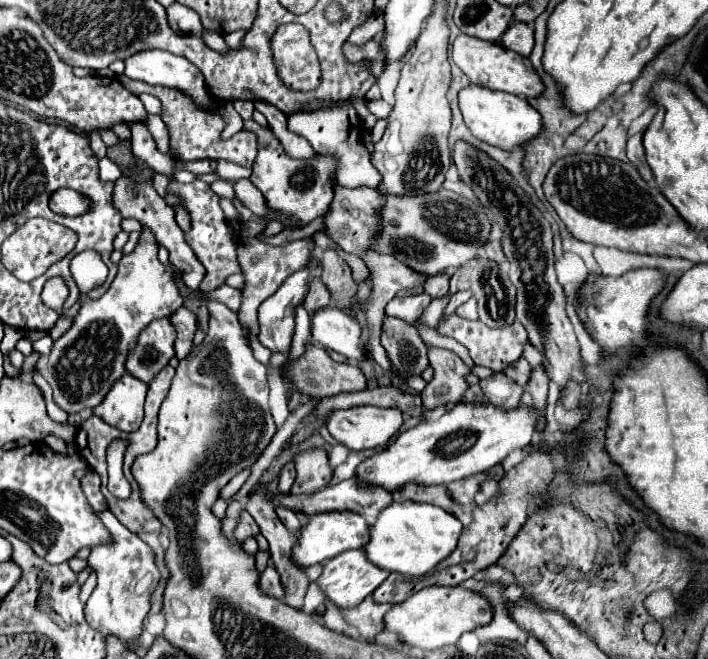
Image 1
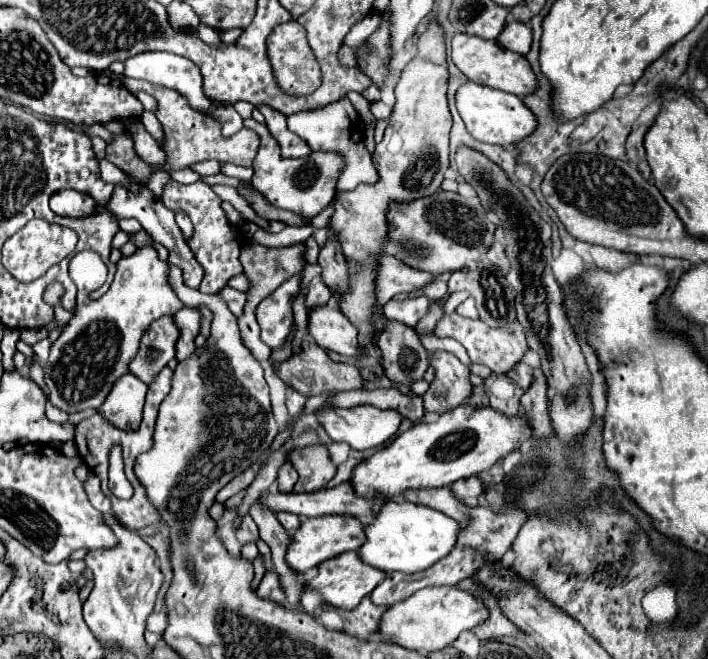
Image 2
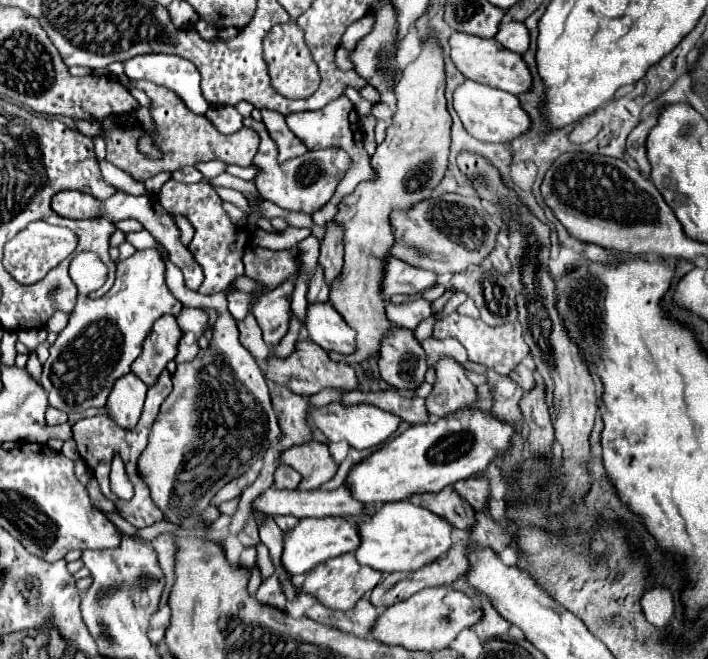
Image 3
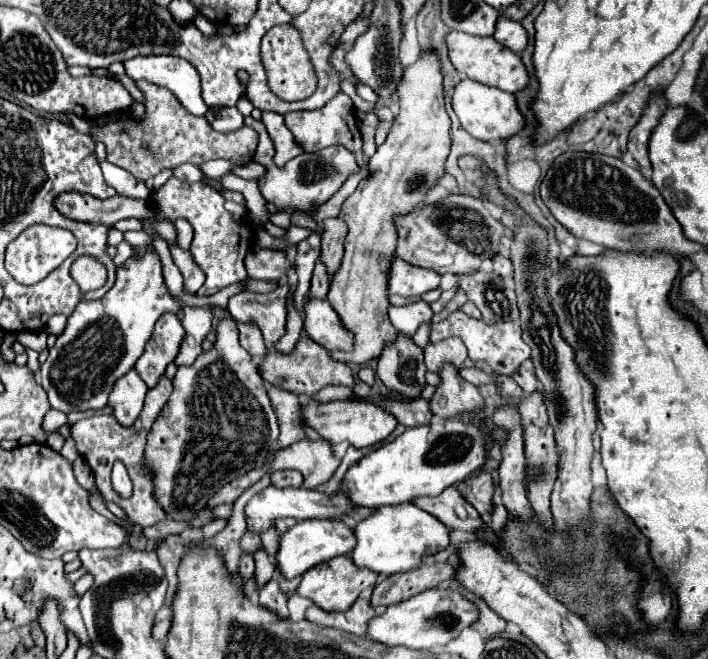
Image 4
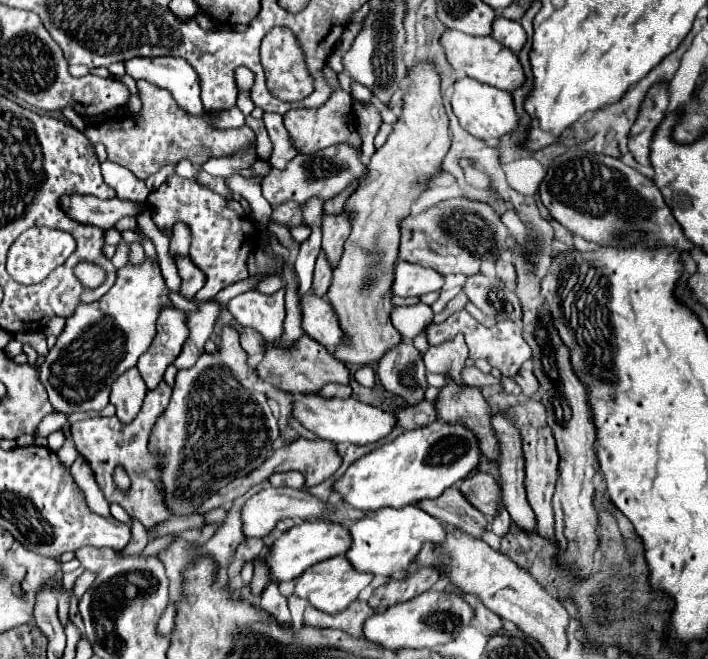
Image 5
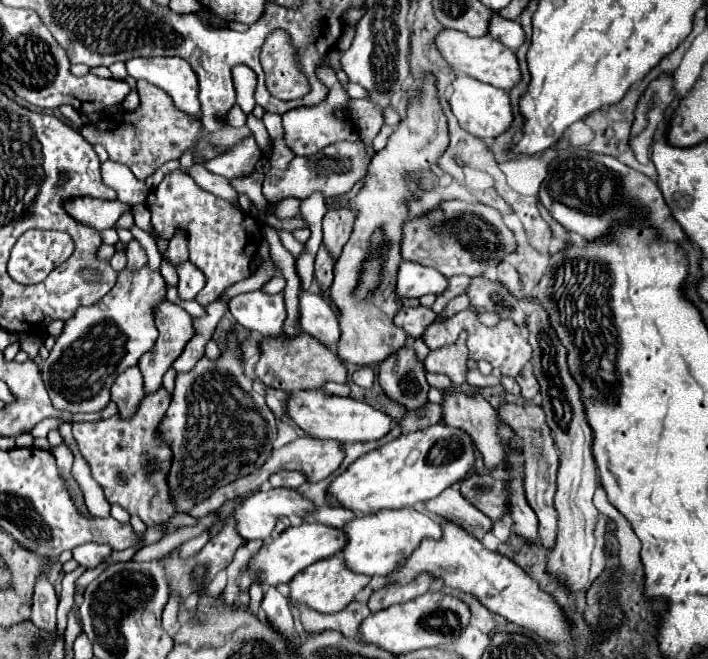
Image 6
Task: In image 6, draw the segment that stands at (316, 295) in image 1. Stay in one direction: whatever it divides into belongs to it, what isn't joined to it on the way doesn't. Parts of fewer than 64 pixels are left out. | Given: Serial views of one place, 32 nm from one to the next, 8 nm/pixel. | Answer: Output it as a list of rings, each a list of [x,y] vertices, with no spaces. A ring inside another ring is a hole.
[[[320,244],[320,250],[316,254],[316,272],[314,272],[314,278],[320,290],[330,288],[332,278],[334,278],[334,264],[336,264],[336,258],[324,248],[324,244]]]

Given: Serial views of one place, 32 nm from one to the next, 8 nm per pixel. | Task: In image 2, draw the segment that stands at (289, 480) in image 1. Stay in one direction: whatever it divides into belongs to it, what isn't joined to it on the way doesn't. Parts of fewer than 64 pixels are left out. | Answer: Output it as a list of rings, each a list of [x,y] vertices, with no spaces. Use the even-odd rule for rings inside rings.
[[[284,464],[284,466],[280,466],[276,480],[278,480],[278,490],[290,492],[290,490],[294,488],[296,480],[298,480],[298,474],[296,474],[296,470],[292,468],[292,464]]]

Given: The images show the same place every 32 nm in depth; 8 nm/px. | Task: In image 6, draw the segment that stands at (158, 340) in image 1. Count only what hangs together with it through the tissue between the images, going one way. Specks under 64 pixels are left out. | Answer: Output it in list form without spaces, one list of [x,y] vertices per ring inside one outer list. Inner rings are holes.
[[[168,300],[160,302],[160,304],[156,306],[154,320],[156,320],[156,328],[158,328],[160,336],[158,336],[156,346],[152,348],[152,352],[146,352],[146,354],[140,358],[140,362],[138,362],[138,366],[140,366],[142,374],[144,374],[144,394],[146,394],[146,396],[152,394],[152,392],[156,392],[156,390],[160,388],[162,376],[164,376],[166,370],[172,366],[172,362],[182,354],[182,350],[184,350],[184,346],[188,344],[188,340],[192,340],[192,336],[196,334],[196,328],[194,328],[194,324],[192,324],[194,318],[192,318],[182,306],[178,306],[178,304],[174,304],[174,302],[168,302]]]

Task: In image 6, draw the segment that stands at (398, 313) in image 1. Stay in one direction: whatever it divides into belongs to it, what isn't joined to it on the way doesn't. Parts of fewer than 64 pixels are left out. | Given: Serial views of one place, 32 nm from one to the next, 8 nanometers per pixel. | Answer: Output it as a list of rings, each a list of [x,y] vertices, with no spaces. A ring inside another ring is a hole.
[[[418,306],[418,308],[402,308],[396,314],[396,324],[400,328],[404,328],[412,338],[420,338],[424,334],[424,330],[428,328],[428,324],[432,324],[436,318],[436,314],[430,308]]]

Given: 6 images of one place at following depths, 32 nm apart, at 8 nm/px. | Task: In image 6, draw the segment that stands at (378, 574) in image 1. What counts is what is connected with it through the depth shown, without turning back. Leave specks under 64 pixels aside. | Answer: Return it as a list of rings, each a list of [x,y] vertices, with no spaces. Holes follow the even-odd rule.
[[[340,556],[324,558],[324,560],[310,564],[308,568],[304,568],[300,574],[296,574],[290,580],[290,602],[304,604],[306,608],[312,608],[322,614],[332,614],[332,612],[342,610],[346,604],[350,604],[354,600],[354,596],[368,582],[370,582],[370,576],[356,574],[356,572],[350,572],[348,568],[344,568],[344,562]]]

